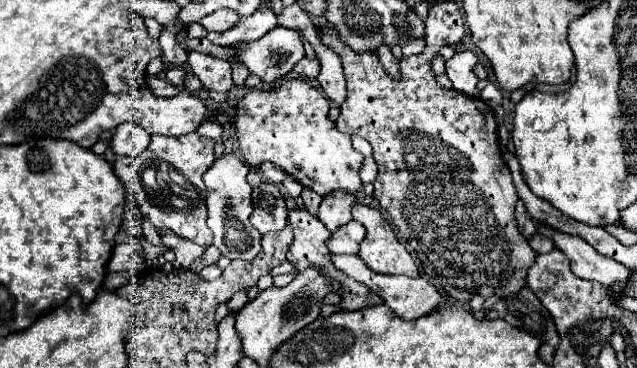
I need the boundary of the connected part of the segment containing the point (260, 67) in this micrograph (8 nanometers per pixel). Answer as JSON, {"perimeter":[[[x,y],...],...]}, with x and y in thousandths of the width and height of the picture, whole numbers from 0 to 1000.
{"perimeter":[[[430,73],[421,95],[414,95],[411,106],[405,111],[396,111],[396,117],[383,117],[380,128],[374,133],[364,133],[364,128],[345,128],[345,122],[336,122],[330,117],[323,101],[320,106],[292,106],[292,90],[279,95],[279,117],[292,133],[292,139],[314,139],[320,149],[330,149],[330,155],[342,155],[342,160],[361,160],[361,155],[370,155],[370,166],[377,166],[396,204],[408,209],[414,226],[427,231],[430,220],[443,215],[446,204],[452,204],[462,177],[477,155],[477,128],[474,128],[474,106],[471,95],[462,84],[462,79],[449,79],[449,73]]]}

